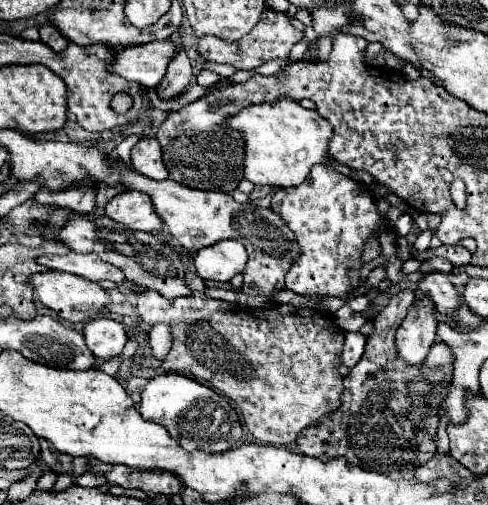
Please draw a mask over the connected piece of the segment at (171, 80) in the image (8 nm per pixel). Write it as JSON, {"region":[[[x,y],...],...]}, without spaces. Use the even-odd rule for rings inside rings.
{"region":[[[175,30],[171,34],[171,42],[175,44],[177,52],[173,56],[173,60],[169,62],[167,66],[167,72],[163,76],[163,80],[159,82],[157,86],[157,92],[161,98],[173,98],[173,96],[179,96],[189,80],[191,80],[191,62],[187,58],[187,50],[185,50],[185,44],[183,44],[183,36],[179,30]]]}

